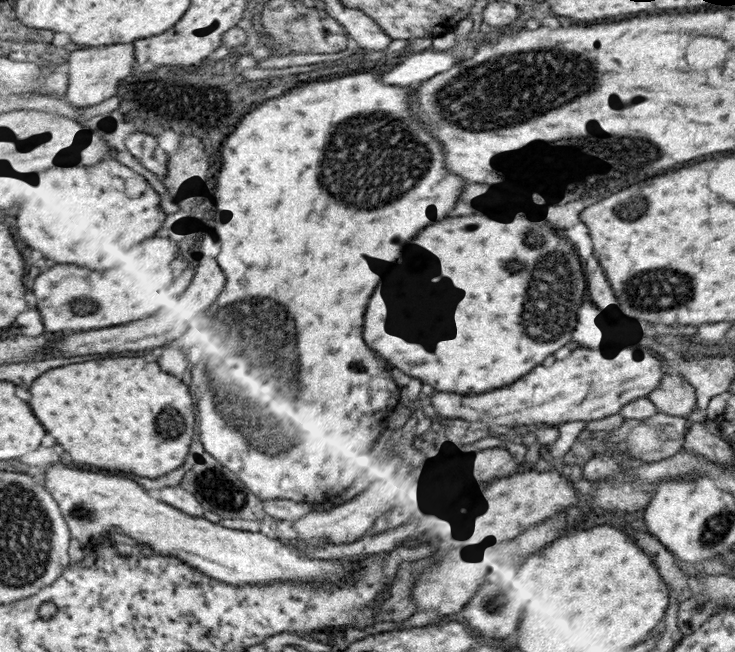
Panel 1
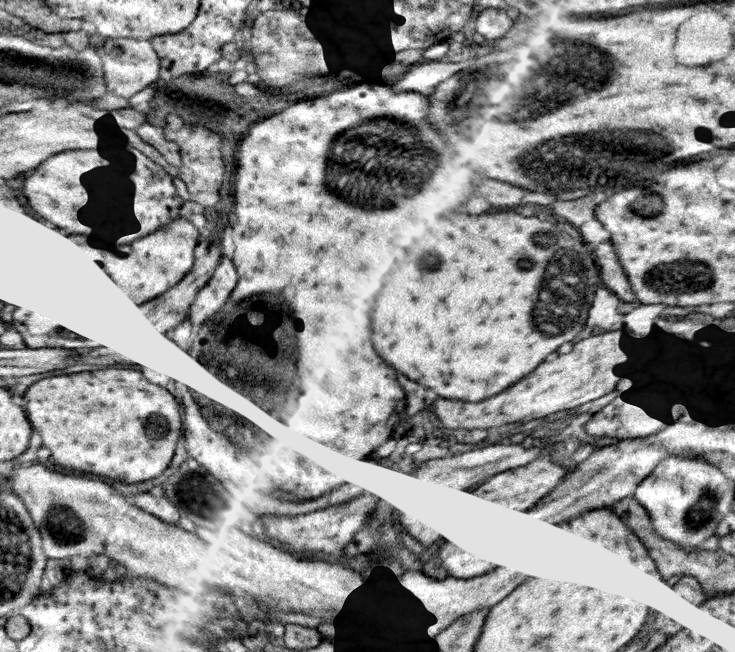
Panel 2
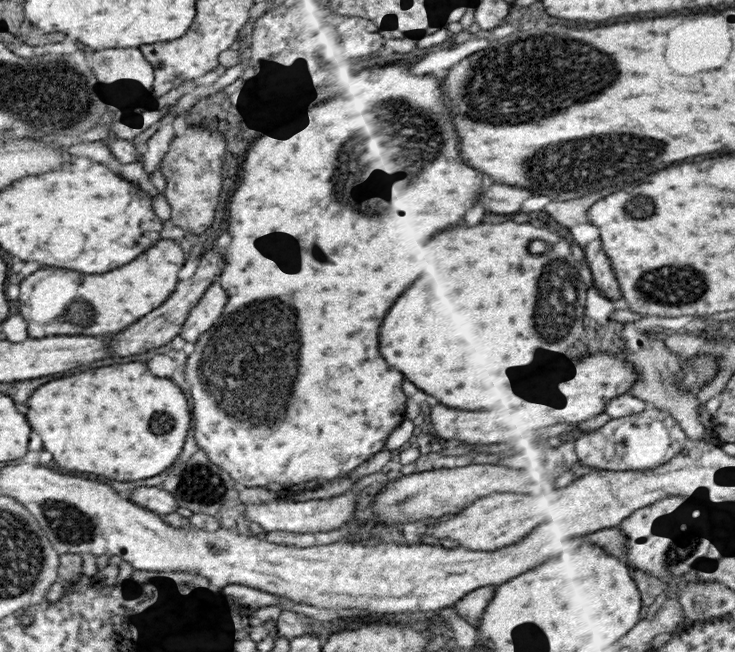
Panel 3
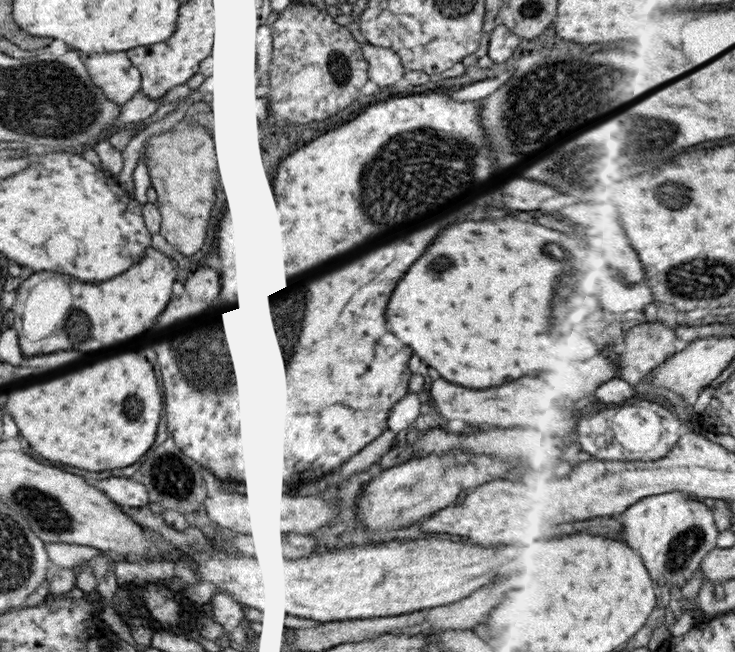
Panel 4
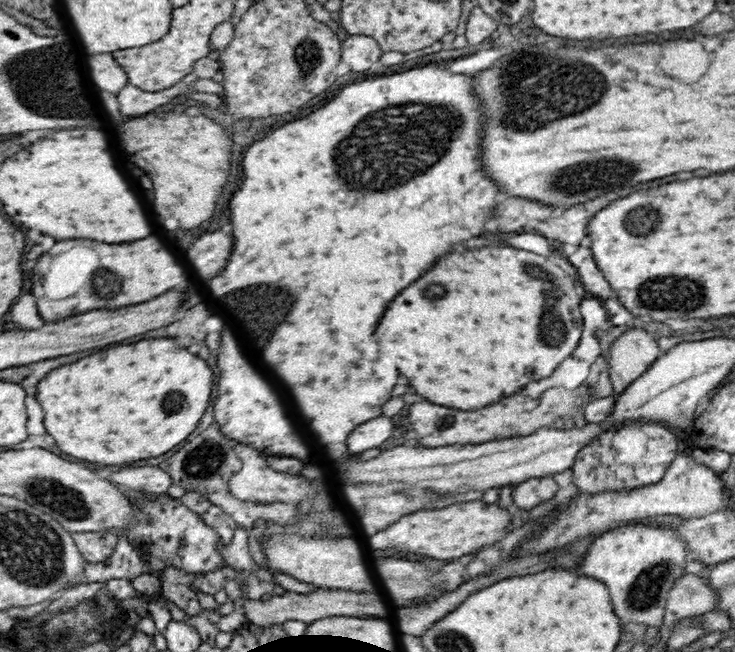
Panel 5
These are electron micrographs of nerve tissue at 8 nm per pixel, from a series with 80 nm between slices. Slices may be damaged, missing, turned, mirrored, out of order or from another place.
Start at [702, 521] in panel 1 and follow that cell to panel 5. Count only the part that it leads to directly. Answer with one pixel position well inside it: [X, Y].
[638, 564]

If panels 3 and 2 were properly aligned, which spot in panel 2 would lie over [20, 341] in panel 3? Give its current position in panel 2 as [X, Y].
[17, 349]

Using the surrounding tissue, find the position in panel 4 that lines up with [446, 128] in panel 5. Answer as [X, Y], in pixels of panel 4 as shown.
[474, 151]

